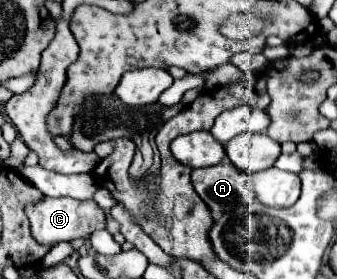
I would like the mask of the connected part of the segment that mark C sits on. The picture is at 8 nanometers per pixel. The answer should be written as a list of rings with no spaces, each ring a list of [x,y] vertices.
[[[42,196],[38,202],[32,202],[26,206],[26,216],[30,220],[32,236],[40,244],[54,246],[58,242],[72,242],[76,238],[88,238],[94,230],[106,228],[106,214],[96,202],[80,202],[74,198],[48,198]]]

